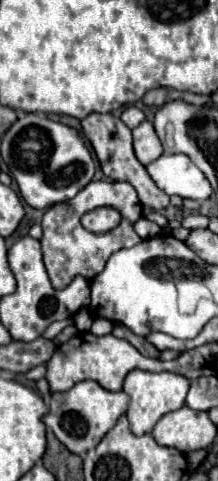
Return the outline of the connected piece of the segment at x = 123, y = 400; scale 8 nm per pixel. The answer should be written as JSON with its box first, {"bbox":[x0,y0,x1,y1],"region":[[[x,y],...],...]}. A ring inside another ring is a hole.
{"bbox":[43,380,129,454],"region":[[[83,380],[83,382],[77,382],[67,392],[51,394],[49,412],[43,416],[43,424],[49,430],[53,430],[57,440],[61,444],[65,444],[69,452],[85,454],[87,450],[95,448],[99,444],[99,440],[115,426],[117,418],[127,412],[127,406],[129,406],[129,396],[123,390],[109,392],[93,380]]]}

